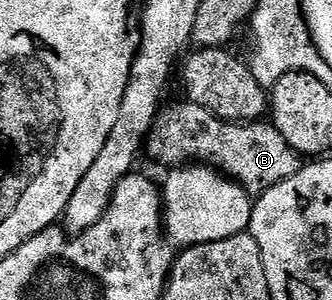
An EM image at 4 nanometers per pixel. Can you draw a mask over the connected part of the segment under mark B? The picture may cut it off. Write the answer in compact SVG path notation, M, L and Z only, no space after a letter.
M188 100L160 109L147 134L145 154L166 168L206 164L234 178L252 196L269 192L269 188L289 180L301 168L301 156L270 121L230 122Z

